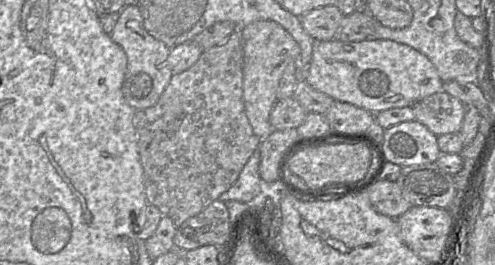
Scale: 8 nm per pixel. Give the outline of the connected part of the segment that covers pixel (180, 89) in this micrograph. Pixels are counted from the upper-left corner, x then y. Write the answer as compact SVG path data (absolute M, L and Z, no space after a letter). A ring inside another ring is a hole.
M236 29L224 44L204 50L190 68L174 74L155 105L136 110L134 125L147 203L155 205L163 216L169 217L175 227L179 228L187 219L198 215L231 188L260 144L244 107L240 29Z

